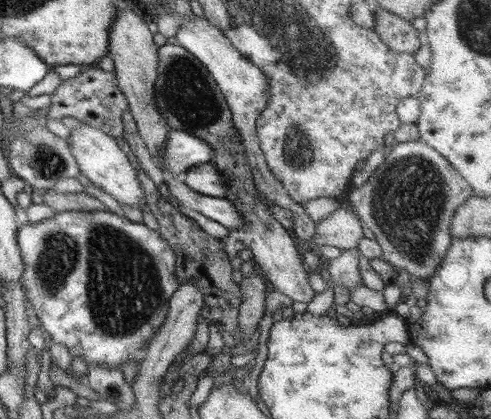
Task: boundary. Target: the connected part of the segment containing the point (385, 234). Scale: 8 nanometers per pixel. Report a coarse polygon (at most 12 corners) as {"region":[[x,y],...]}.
{"region":[[400,142],[348,200],[381,260],[429,281],[473,187]]}

